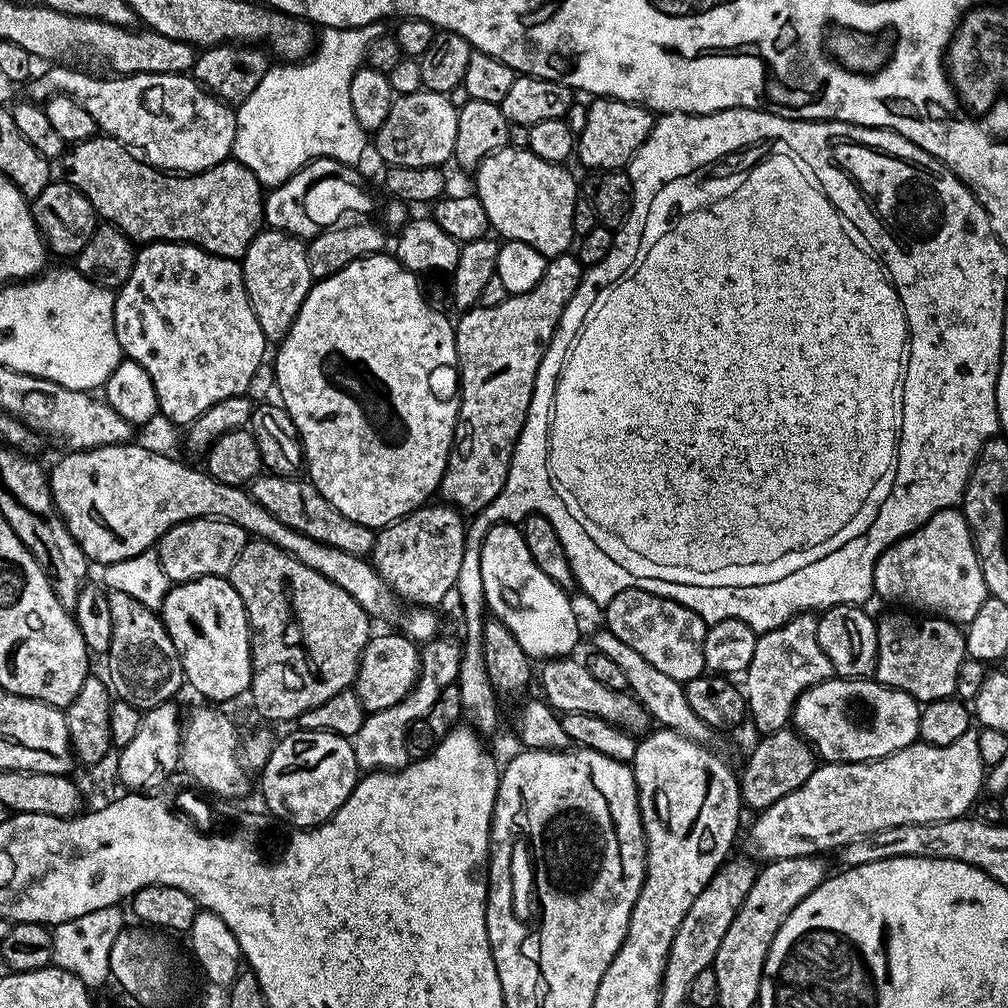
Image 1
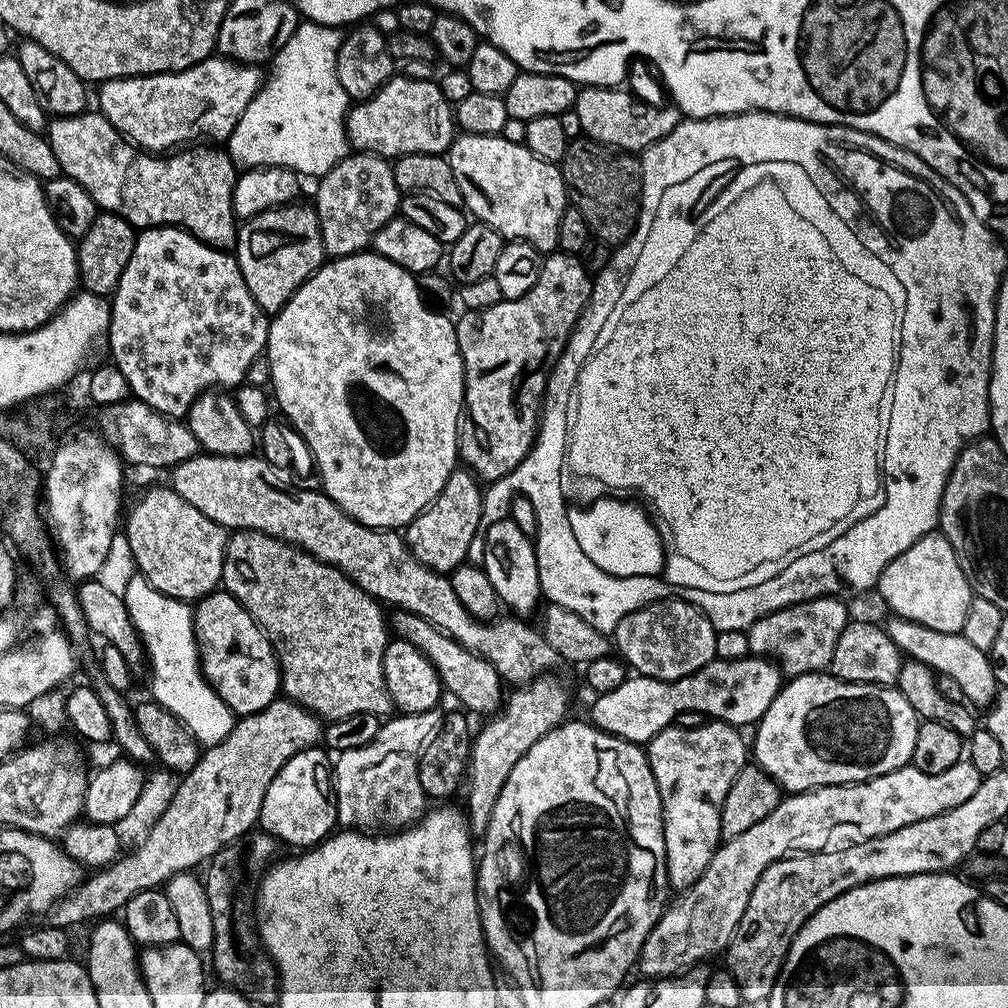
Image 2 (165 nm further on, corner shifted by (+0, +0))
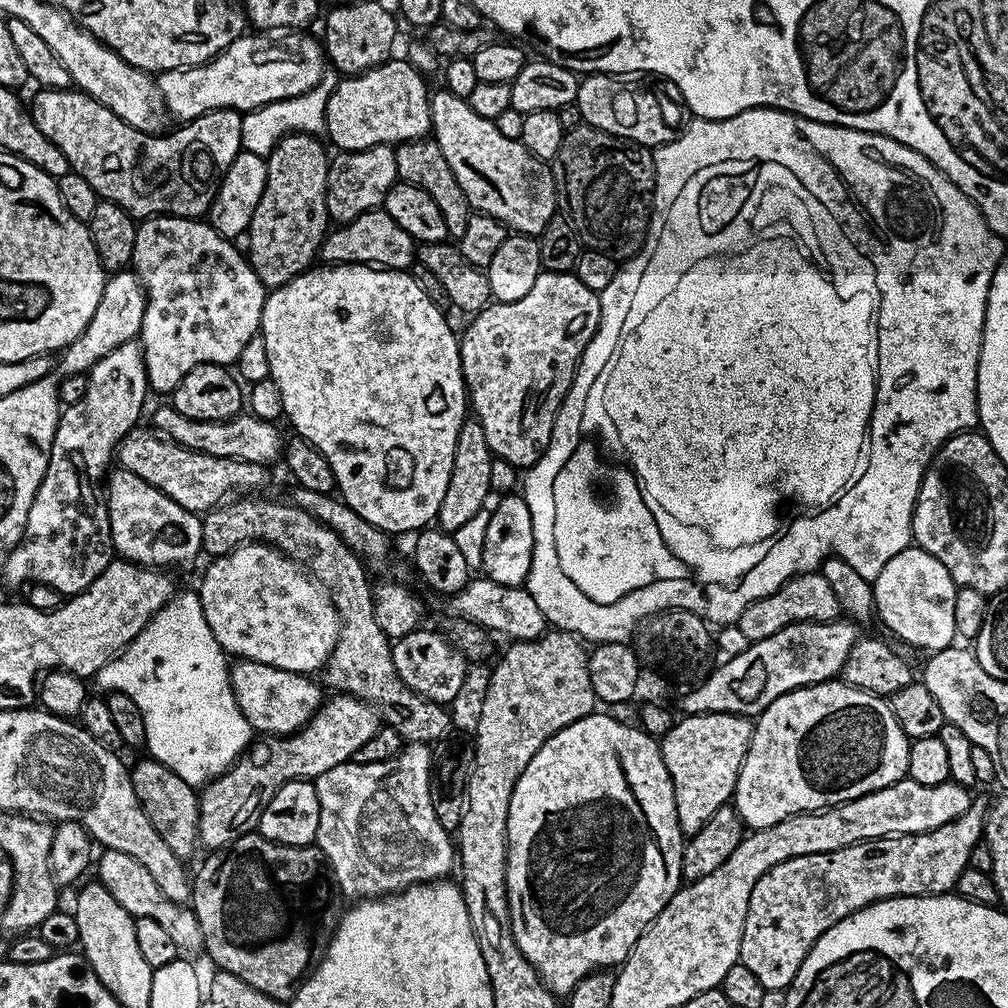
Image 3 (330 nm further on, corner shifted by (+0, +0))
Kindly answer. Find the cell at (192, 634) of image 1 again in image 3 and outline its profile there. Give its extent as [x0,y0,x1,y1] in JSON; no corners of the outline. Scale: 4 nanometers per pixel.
[230,658,321,736]

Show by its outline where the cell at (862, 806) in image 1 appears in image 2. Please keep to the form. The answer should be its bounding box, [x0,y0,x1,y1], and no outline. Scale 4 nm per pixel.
[638,758,982,978]

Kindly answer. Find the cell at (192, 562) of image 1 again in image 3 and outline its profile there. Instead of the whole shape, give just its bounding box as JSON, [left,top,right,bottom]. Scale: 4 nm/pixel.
[106,466,202,570]

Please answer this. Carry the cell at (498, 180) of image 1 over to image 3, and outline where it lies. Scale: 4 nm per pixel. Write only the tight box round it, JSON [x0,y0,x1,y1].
[430,90,558,237]

